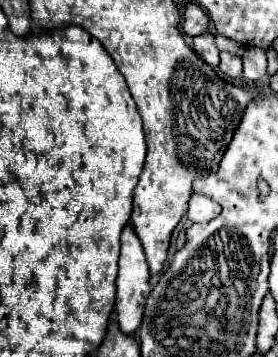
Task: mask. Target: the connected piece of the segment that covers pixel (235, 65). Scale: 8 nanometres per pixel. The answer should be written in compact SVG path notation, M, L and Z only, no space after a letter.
M221 52L221 64L219 64L219 70L221 70L225 76L239 78L239 76L243 74L241 58L239 58L239 56L233 56L233 54L229 54L229 52Z

